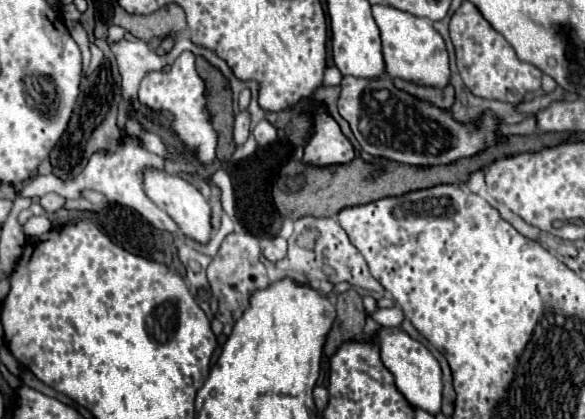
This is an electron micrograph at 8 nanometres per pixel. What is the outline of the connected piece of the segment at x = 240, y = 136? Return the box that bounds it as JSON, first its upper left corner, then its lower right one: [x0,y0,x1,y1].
[233,112,249,146]

